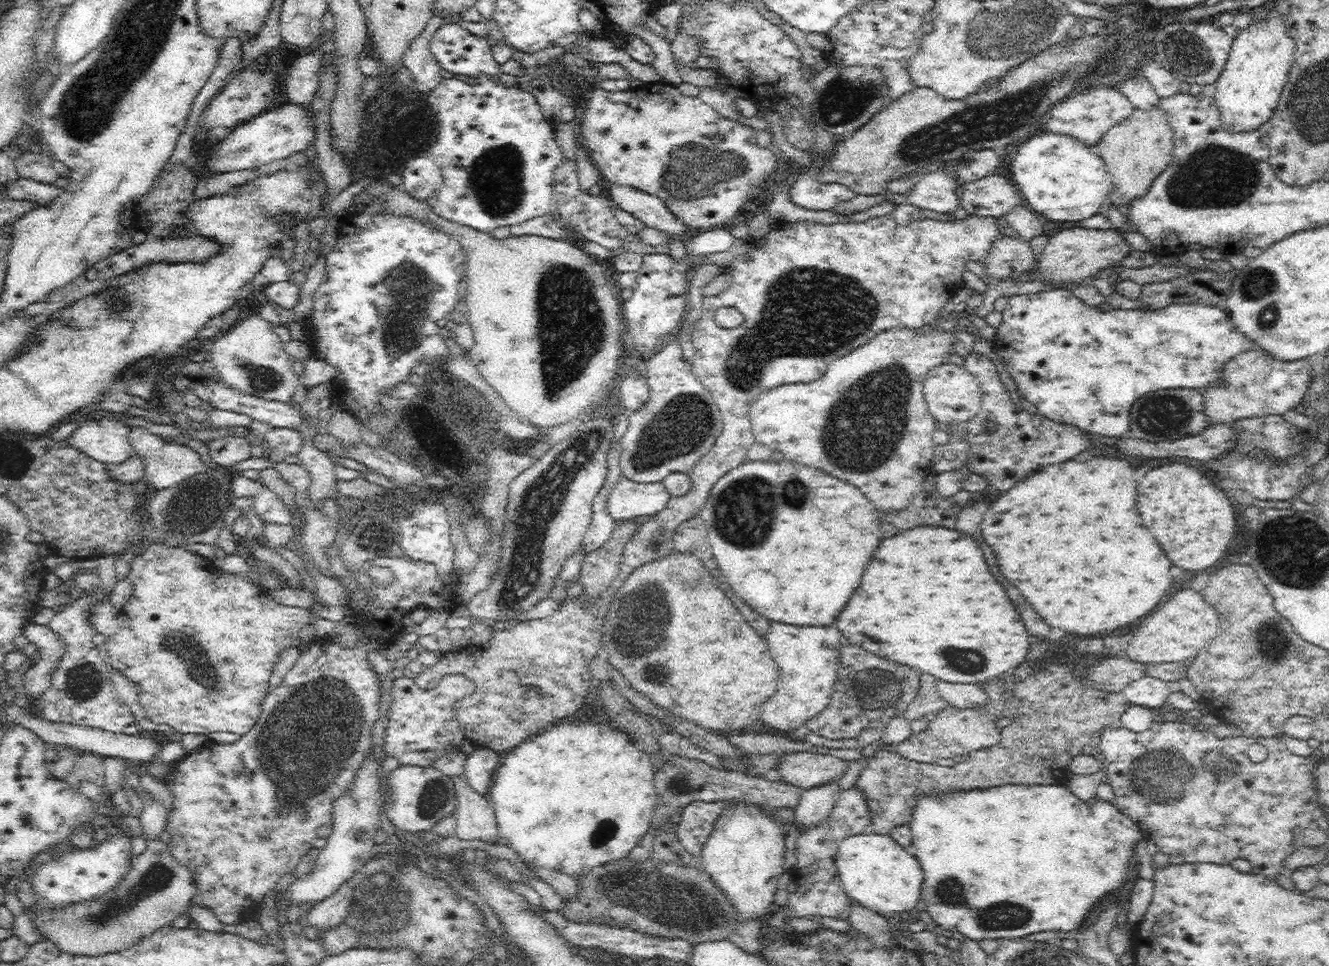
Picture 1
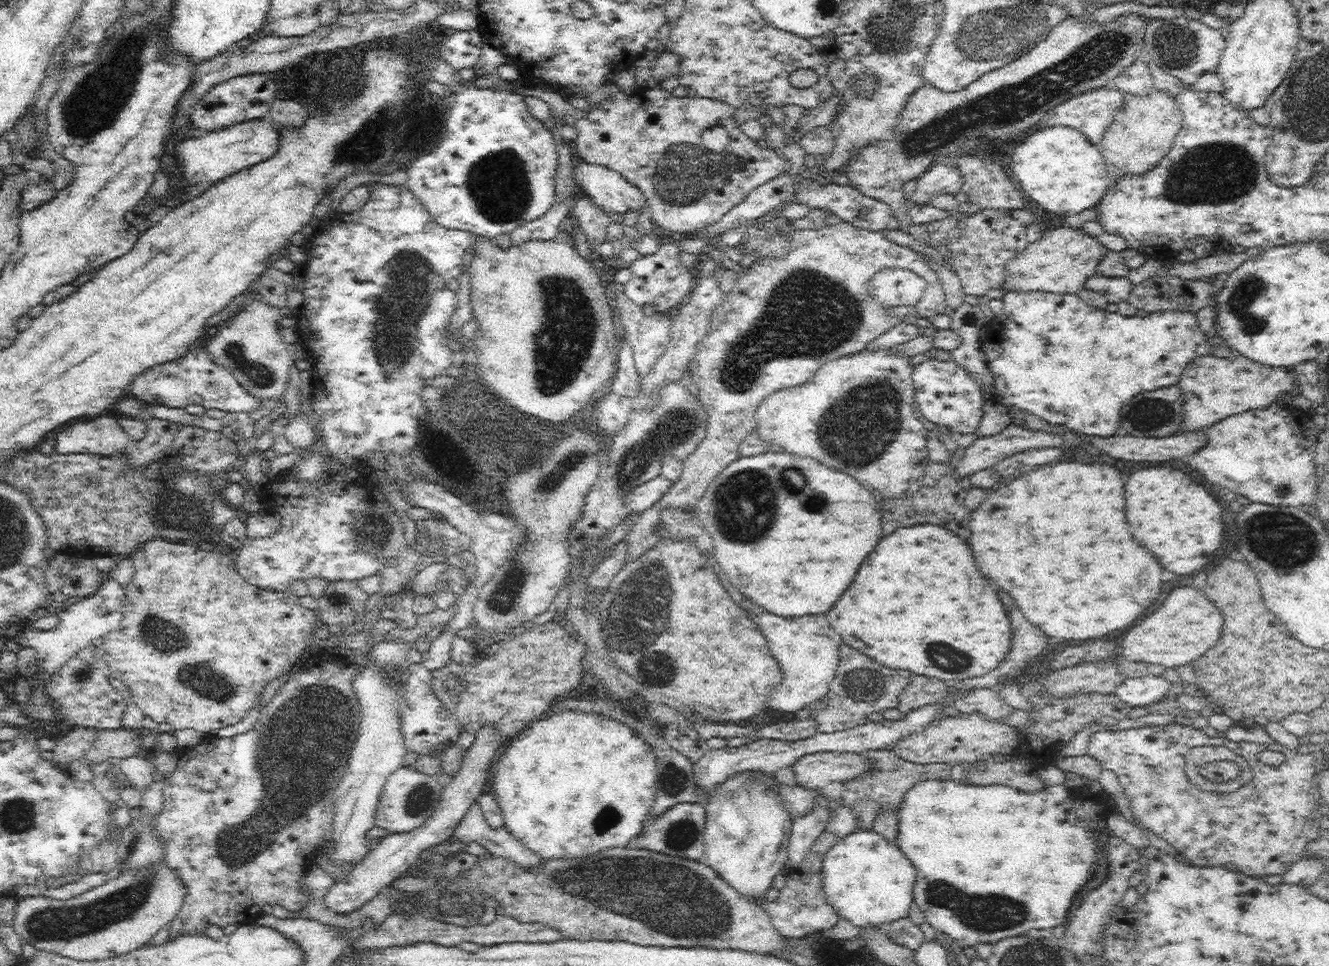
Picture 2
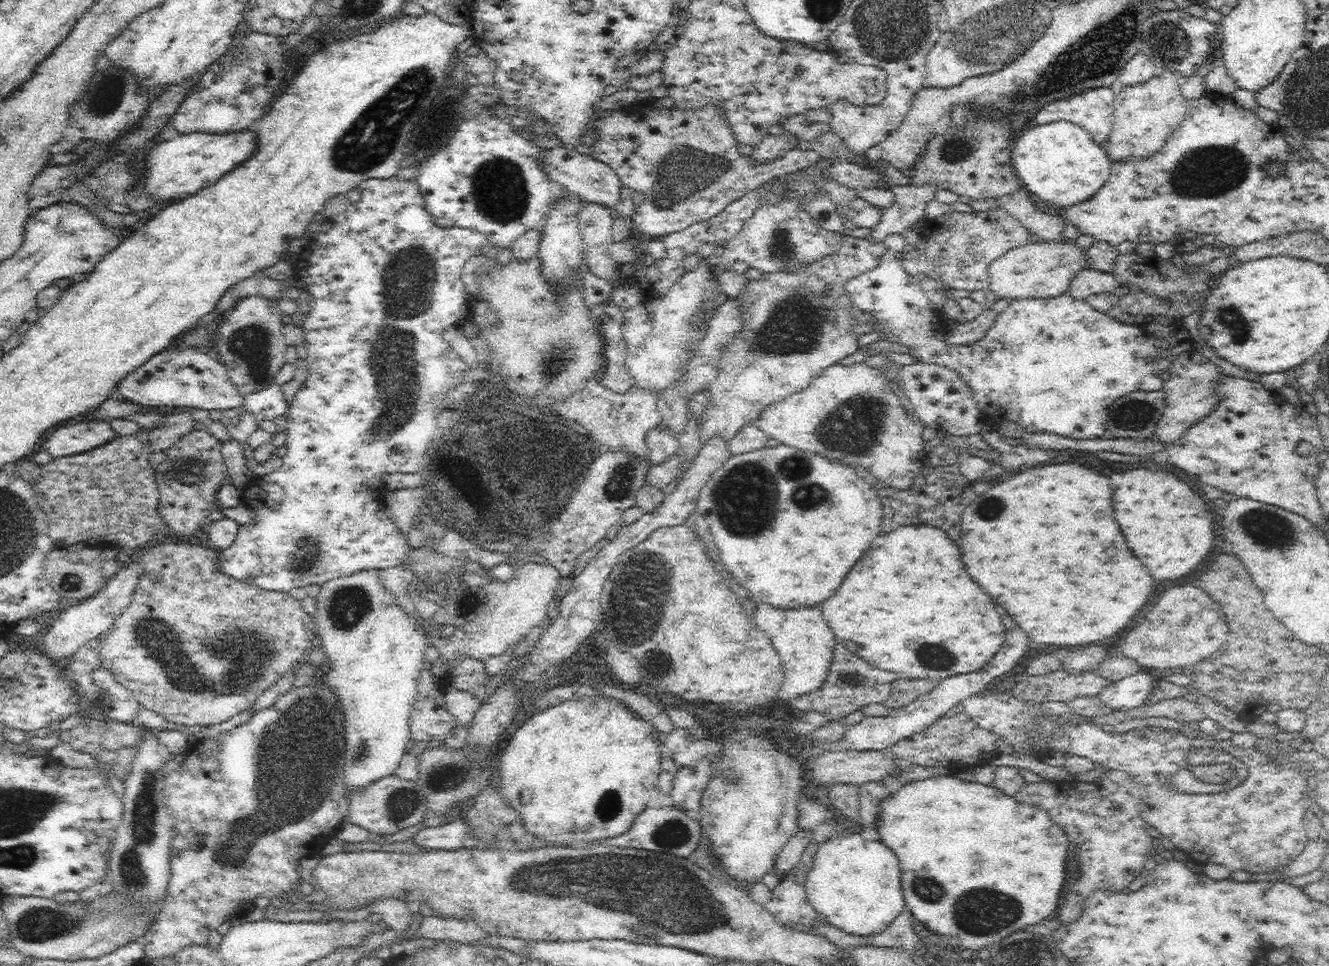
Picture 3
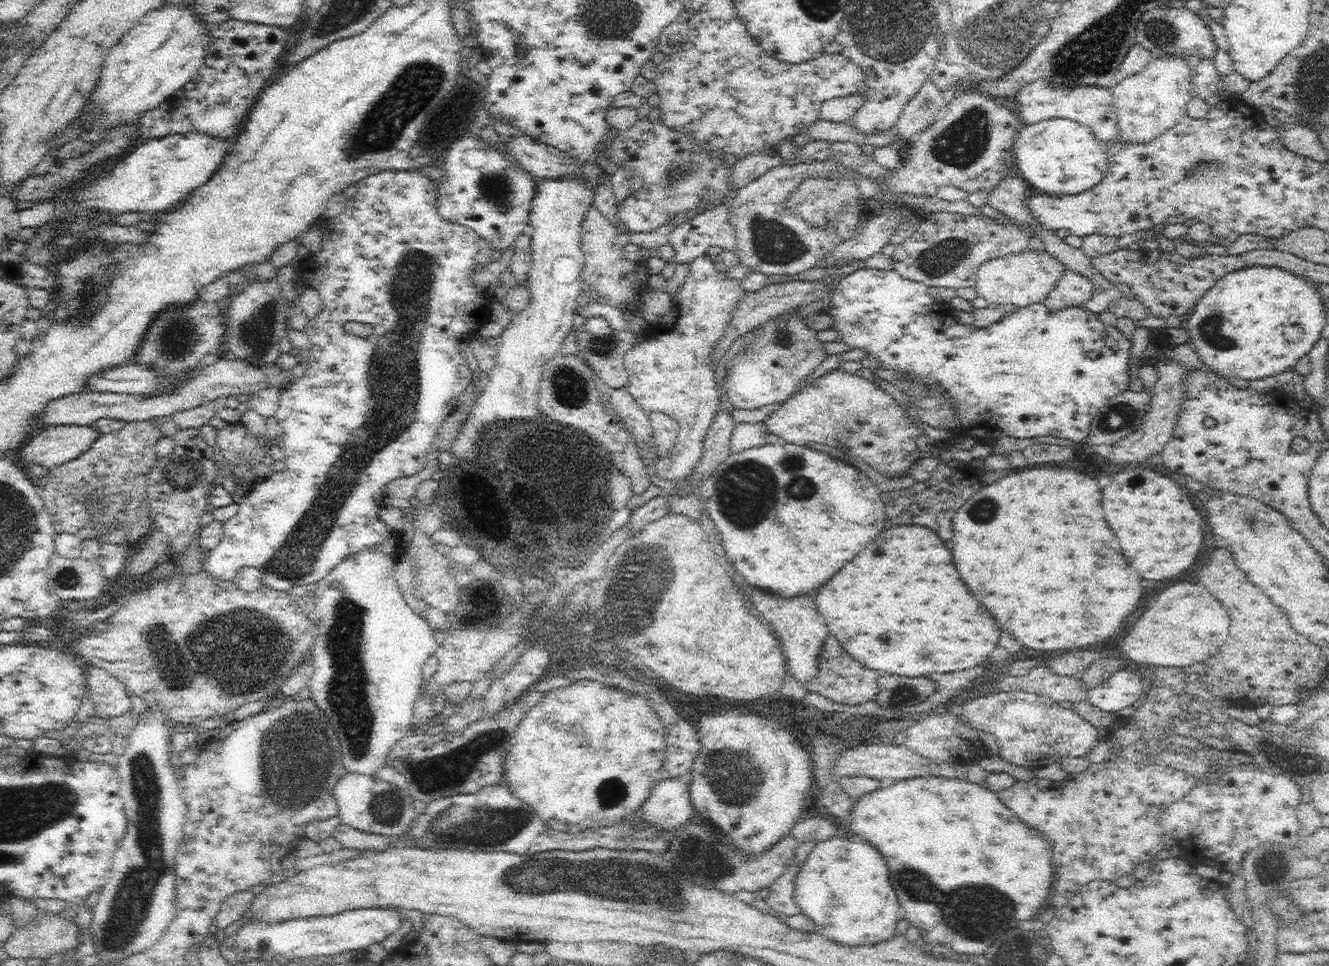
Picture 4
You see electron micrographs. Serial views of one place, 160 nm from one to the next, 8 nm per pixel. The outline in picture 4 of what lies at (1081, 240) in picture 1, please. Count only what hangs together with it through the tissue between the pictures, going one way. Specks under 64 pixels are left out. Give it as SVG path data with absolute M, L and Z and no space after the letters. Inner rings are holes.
M1033 247L1030 251L984 262L974 272L972 288L977 292L977 298L990 302L1012 303L1012 306L1019 310L1042 303L1046 294L1056 286L1063 268L1063 264L1056 257L1049 255L1043 247Z

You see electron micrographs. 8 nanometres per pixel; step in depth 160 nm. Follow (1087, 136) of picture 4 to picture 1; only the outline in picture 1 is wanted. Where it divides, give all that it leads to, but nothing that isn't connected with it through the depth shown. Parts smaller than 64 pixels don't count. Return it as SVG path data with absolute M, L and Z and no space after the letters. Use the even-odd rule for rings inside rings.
M1045 131L1040 135L1034 134L1025 143L1022 143L1010 159L1010 177L1021 190L1024 201L1034 211L1056 221L1080 221L1090 218L1098 212L1100 204L1106 200L1110 192L1110 174L1104 168L1104 162L1098 154L1094 154L1094 146L1088 148L1084 142L1080 142L1074 136L1068 134L1054 134Z

